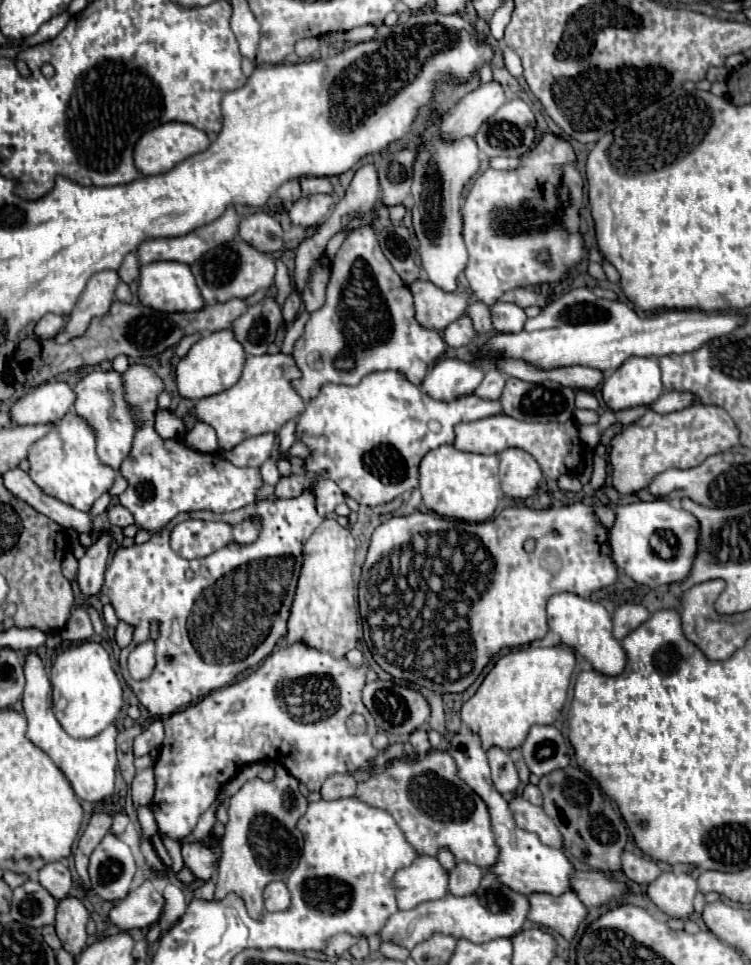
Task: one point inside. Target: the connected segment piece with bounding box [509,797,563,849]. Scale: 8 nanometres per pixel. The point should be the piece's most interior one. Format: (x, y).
(530, 817)

